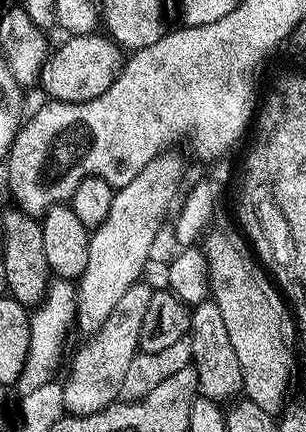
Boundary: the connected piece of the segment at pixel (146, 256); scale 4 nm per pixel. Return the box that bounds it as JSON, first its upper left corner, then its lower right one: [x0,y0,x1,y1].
[75,158,180,334]

